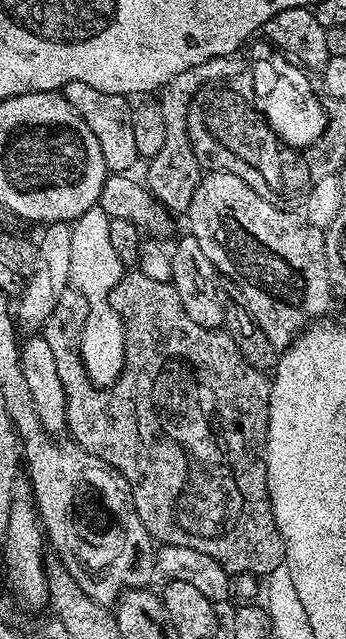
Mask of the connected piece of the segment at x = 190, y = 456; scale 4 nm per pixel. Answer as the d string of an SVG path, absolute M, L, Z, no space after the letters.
M132 270L113 289L111 301L114 310L123 316L125 332L124 368L111 387L105 387L103 390L95 387L88 379L84 365L81 364L78 341L83 332L88 308L82 294L78 294L72 288L65 288L42 327L43 338L50 346L51 353L54 354L58 375L62 380L62 389L65 390L66 428L68 432L72 431L71 439L90 454L102 458L102 462L106 462L114 471L123 476L124 482L132 494L134 510L138 512L142 526L152 535L153 541L159 542L161 545L173 544L174 546L189 547L192 550L198 550L201 554L208 554L210 558L216 559L228 574L249 572L252 576L267 578L271 572L278 570L280 564L284 563L284 543L279 530L276 529L274 514L270 506L268 483L266 482L266 462L264 461L264 443L268 437L268 403L272 389L269 377L254 366L250 366L246 362L246 358L242 358L240 347L234 342L234 338L228 336L227 332L203 328L198 326L198 322L192 321L187 316L186 310L182 310L182 302L178 302L178 290L174 290L172 283L156 282L139 270Z

